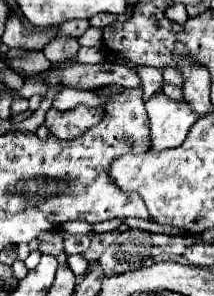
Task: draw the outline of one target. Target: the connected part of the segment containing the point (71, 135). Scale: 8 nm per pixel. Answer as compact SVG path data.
M80 104L73 109L67 111L58 111L58 109L50 109L46 113L46 121L44 125L48 127L50 135L70 141L80 137L86 129L98 125L105 113L101 106L88 107Z

